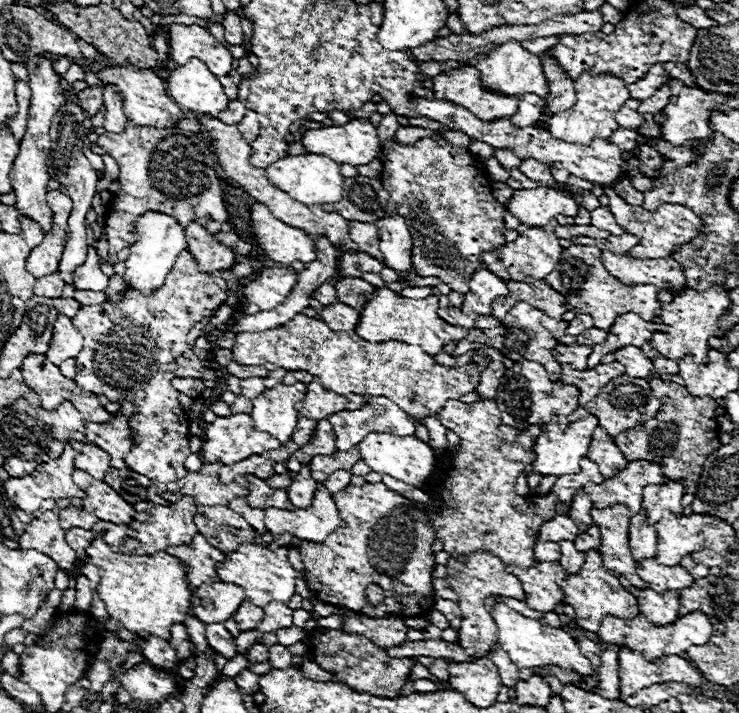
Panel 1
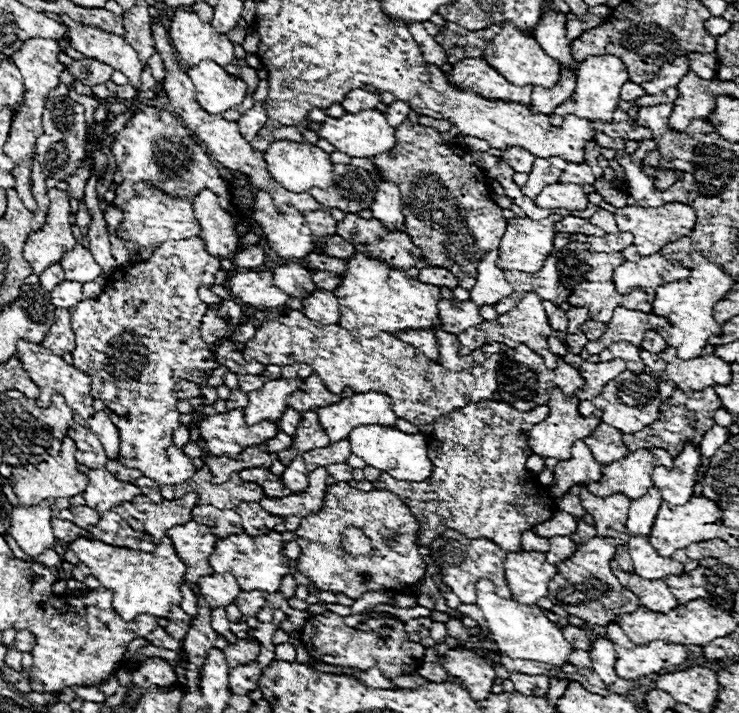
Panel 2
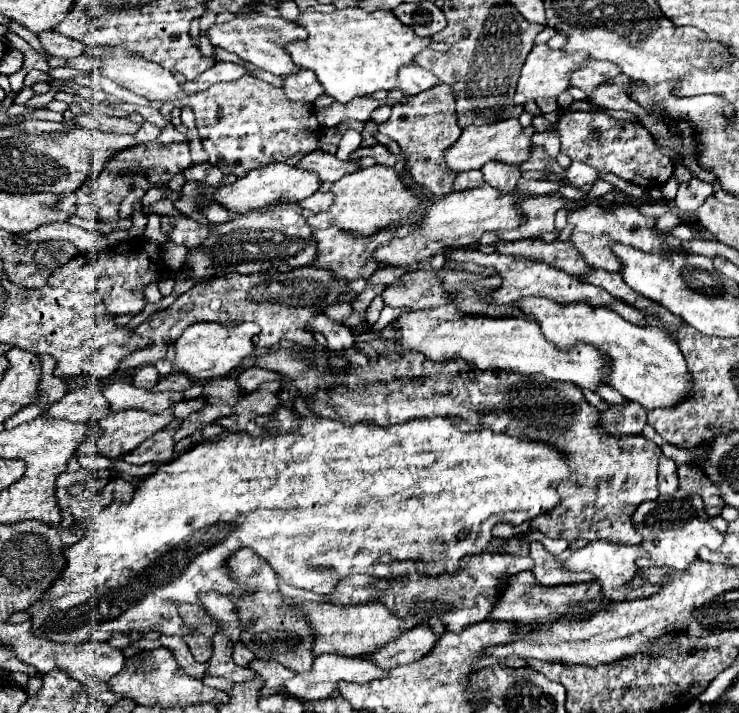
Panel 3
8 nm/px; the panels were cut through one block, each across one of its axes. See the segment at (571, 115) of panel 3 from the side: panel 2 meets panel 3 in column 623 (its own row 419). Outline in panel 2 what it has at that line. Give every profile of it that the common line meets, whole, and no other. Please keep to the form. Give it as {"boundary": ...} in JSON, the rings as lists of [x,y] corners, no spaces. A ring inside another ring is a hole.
{"boundary":[[[192,238],[192,240],[168,240],[164,242],[150,260],[146,262],[134,262],[134,264],[126,264],[126,266],[118,266],[114,274],[108,276],[106,280],[106,290],[98,296],[98,298],[92,298],[92,300],[82,300],[78,302],[76,306],[68,308],[70,310],[70,318],[72,318],[72,330],[76,332],[76,348],[72,350],[72,358],[74,358],[74,366],[80,368],[82,372],[88,372],[92,376],[92,396],[98,398],[98,400],[106,400],[106,406],[116,412],[120,416],[120,422],[116,424],[118,426],[118,434],[120,434],[120,462],[128,468],[136,468],[140,470],[144,476],[152,478],[158,486],[164,486],[164,484],[182,484],[186,482],[188,478],[194,476],[196,468],[190,460],[190,456],[186,456],[180,448],[174,446],[172,442],[172,432],[178,428],[180,424],[180,412],[176,410],[176,398],[174,398],[174,384],[178,380],[190,380],[194,384],[206,384],[206,386],[222,386],[224,384],[224,374],[228,372],[224,366],[220,366],[214,358],[214,352],[210,350],[210,346],[202,340],[200,336],[200,324],[202,324],[202,316],[206,314],[206,304],[198,298],[198,288],[204,284],[204,286],[212,286],[214,284],[214,272],[220,268],[220,258],[218,256],[210,256],[206,252],[206,244],[202,238]]]}

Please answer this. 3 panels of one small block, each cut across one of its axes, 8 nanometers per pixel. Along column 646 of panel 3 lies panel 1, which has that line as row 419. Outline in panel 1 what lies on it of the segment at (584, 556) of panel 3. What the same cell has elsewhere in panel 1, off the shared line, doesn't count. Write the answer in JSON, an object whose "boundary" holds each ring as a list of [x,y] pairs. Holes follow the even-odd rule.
{"boundary":[[[586,416],[584,420],[572,422],[568,424],[566,432],[562,432],[558,428],[556,422],[548,422],[542,428],[542,434],[536,438],[534,450],[536,450],[536,460],[532,462],[534,472],[540,476],[564,476],[564,474],[576,474],[580,472],[580,460],[586,456],[590,440],[592,440],[592,432],[598,426],[594,416]]]}

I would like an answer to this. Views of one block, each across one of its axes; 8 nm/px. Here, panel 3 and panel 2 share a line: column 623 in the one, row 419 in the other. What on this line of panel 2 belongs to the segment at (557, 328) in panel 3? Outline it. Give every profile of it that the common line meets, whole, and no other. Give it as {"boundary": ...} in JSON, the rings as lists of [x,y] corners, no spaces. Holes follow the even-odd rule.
{"boundary":[[[378,392],[354,394],[352,398],[344,398],[340,404],[318,408],[316,414],[330,442],[348,438],[350,430],[360,424],[380,424],[394,428],[396,422],[392,400]]]}

